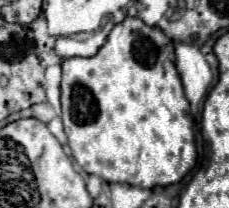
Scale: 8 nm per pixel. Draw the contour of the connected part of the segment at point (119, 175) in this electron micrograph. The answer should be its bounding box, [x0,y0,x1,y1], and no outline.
[61,16,197,190]

